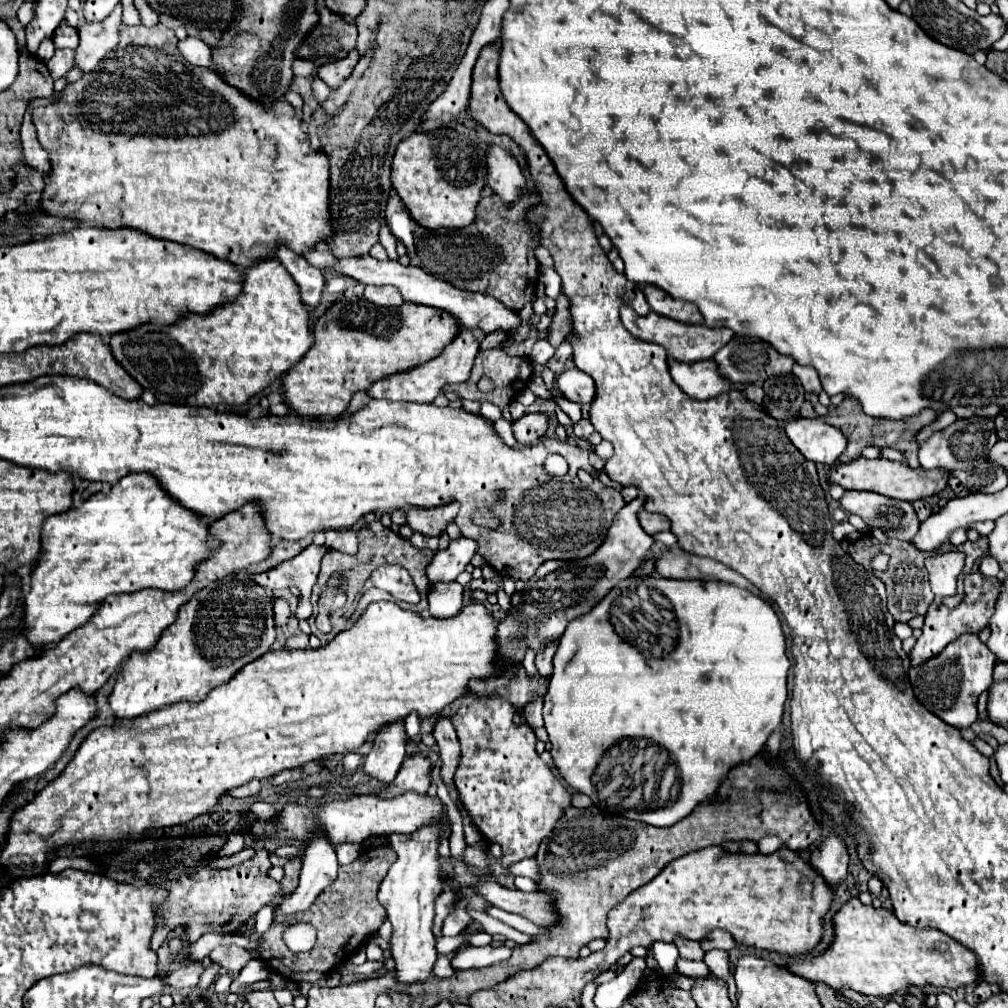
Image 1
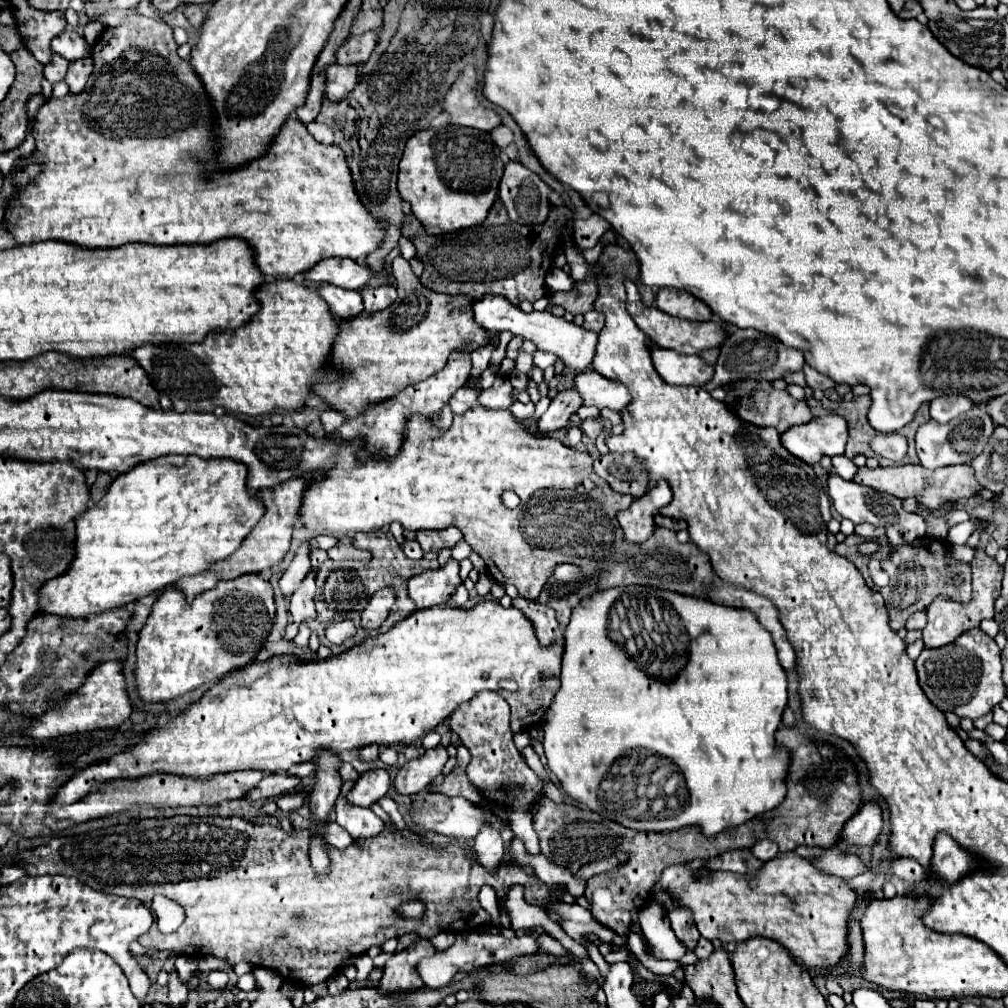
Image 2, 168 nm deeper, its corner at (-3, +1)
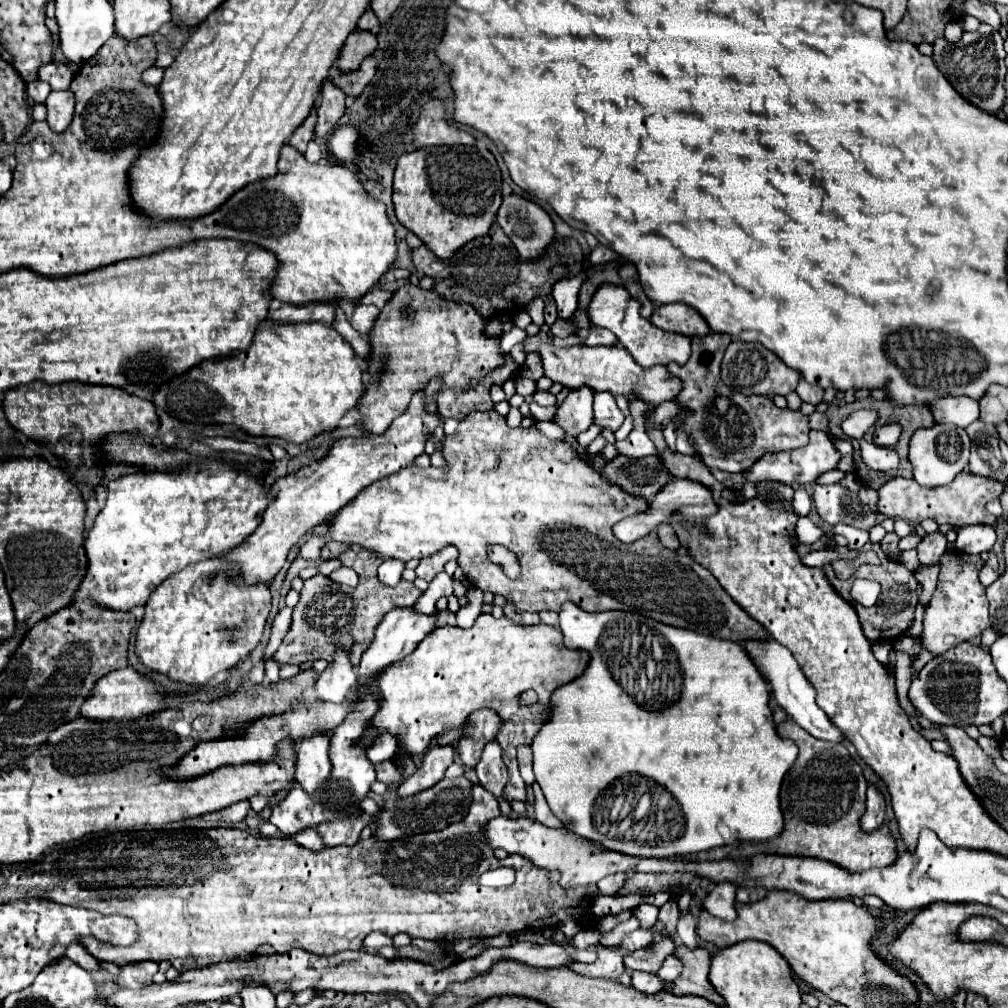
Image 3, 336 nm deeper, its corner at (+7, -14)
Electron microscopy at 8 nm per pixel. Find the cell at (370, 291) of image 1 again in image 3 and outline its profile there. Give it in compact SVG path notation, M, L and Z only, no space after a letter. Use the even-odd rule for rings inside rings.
M357 304L355 312L351 316L351 326L355 330L359 330L361 334L367 334L375 322L375 318L379 316L379 308L377 306L365 306L365 304Z

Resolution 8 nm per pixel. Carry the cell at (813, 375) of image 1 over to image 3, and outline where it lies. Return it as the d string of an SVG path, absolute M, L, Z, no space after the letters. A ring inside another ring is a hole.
M801 380L799 382L799 386L797 386L797 394L799 394L799 398L803 400L803 402L809 402L809 404L821 404L821 400L823 400L823 388L819 388L819 386L811 386L811 384L807 384L805 380Z

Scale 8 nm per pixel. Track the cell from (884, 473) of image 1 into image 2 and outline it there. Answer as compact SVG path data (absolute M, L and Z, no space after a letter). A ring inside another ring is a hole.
M899 465L899 467L877 467L877 469L861 467L855 481L869 485L877 491L891 493L899 499L915 497L927 511L937 511L947 499L975 497L983 489L981 483L975 479L975 473L969 465L955 465L955 467L949 467L949 469L935 469L935 471L929 471L921 465Z

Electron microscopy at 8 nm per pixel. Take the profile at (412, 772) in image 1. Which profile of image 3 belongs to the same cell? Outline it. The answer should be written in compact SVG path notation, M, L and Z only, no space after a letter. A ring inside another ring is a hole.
M433 746L425 752L421 768L409 776L403 784L397 788L397 796L407 798L413 796L415 792L423 792L437 784L443 778L443 772L453 764L453 746Z

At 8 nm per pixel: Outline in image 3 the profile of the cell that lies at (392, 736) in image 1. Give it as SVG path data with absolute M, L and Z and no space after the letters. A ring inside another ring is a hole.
M351 816L351 820L333 820L319 824L317 832L325 840L325 846L353 846L359 840L361 830L367 826L365 816Z

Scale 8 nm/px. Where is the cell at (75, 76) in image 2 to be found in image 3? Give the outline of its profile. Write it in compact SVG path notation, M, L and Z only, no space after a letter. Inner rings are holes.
M71 90L63 92L51 92L47 96L47 124L55 128L55 132L63 132L71 118L73 118L73 108L75 108L75 98Z

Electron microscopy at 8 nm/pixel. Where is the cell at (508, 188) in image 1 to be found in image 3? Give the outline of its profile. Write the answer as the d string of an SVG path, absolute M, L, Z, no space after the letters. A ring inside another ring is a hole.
M519 194L503 198L497 212L497 222L517 248L521 260L541 256L555 240L555 230L549 214L531 200Z

